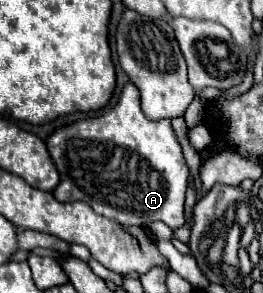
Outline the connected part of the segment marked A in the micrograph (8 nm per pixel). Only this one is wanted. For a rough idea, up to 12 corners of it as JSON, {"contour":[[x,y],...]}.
{"contour":[[128,82],[56,130],[60,202],[122,226],[184,224],[188,166],[170,120]]}

